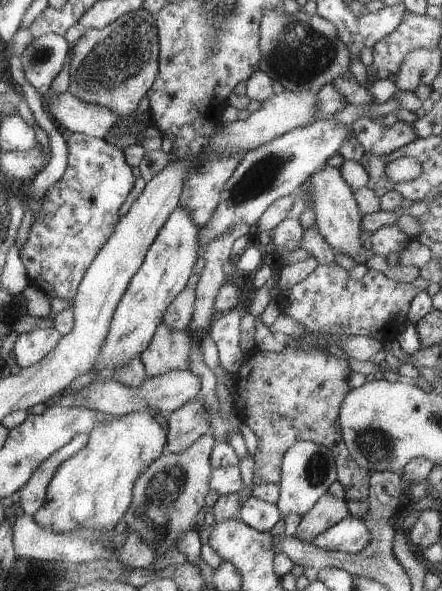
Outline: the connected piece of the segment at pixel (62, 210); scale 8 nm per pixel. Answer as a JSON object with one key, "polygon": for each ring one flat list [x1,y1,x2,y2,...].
{"polygon":[[73,133,67,140,67,146,68,164,65,174,43,196,41,212,35,217,29,238,27,238,27,242,21,244,19,254,27,271,29,284,37,286,50,299,61,298,71,302,78,294,87,269,93,264,99,250,110,240,111,234,115,232,117,224,121,220,119,210,133,188,135,176,129,168,129,162,125,162,126,156,123,156,123,150,107,143,105,139]]}

